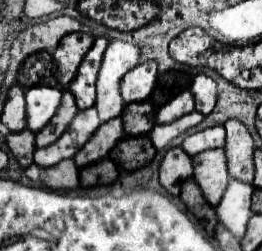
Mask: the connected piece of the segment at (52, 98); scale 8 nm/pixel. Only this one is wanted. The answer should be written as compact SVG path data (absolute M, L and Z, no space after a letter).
M39 86L27 90L25 96L27 96L27 128L31 132L39 132L55 116L63 94L57 88Z

